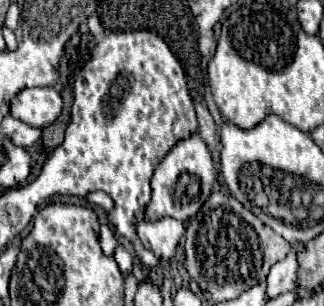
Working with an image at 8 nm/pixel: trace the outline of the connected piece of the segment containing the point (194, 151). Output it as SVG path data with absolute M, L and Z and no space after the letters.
M198 134L188 136L186 140L180 140L158 164L152 178L152 200L146 206L146 216L150 220L160 220L164 216L172 216L176 220L190 220L196 216L196 212L202 208L206 198L212 192L216 174L210 150L202 142Z

